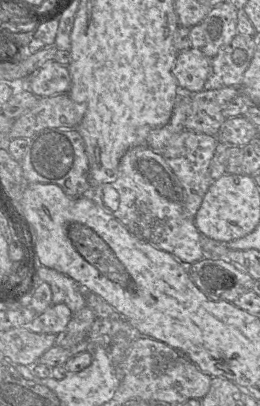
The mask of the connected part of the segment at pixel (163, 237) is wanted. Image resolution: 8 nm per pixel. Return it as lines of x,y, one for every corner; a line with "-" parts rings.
147,145
130,148
122,156
117,175
109,183
119,194
119,205
116,210
108,207
104,197
105,185
108,183
100,184
88,195
131,233
172,254
182,263
193,264
205,257
201,246
202,234
184,206
183,187
161,153

